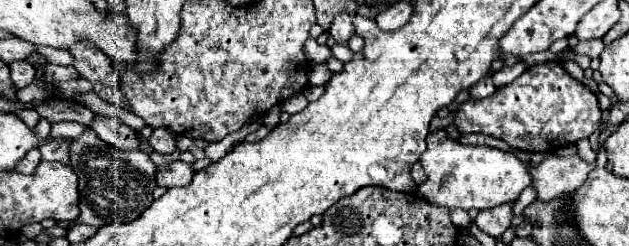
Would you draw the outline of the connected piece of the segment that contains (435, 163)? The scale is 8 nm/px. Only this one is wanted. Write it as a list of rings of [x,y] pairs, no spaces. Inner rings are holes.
[[[445,131],[429,133],[427,151],[419,157],[427,173],[427,183],[417,187],[417,193],[429,203],[455,209],[461,207],[465,211],[477,209],[493,209],[503,203],[513,203],[521,195],[521,191],[531,185],[531,175],[523,161],[519,161],[513,153],[505,153],[493,147],[473,147],[461,145],[447,137]]]

